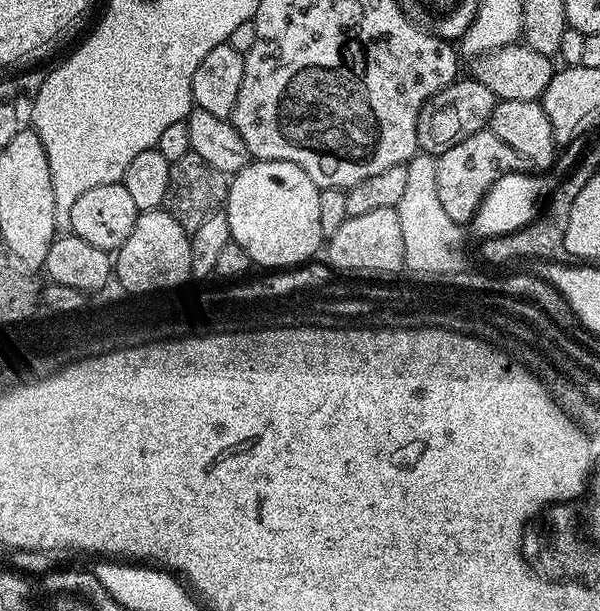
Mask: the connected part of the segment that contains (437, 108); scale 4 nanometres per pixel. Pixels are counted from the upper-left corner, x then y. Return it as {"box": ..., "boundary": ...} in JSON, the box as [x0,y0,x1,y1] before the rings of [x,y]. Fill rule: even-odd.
{"box":[417,77,497,156],"boundary":[[[460,77],[436,96],[427,101],[417,121],[417,139],[419,148],[426,153],[438,156],[462,142],[468,135],[476,134],[485,128],[497,105],[495,94],[484,84],[471,77]]]}

